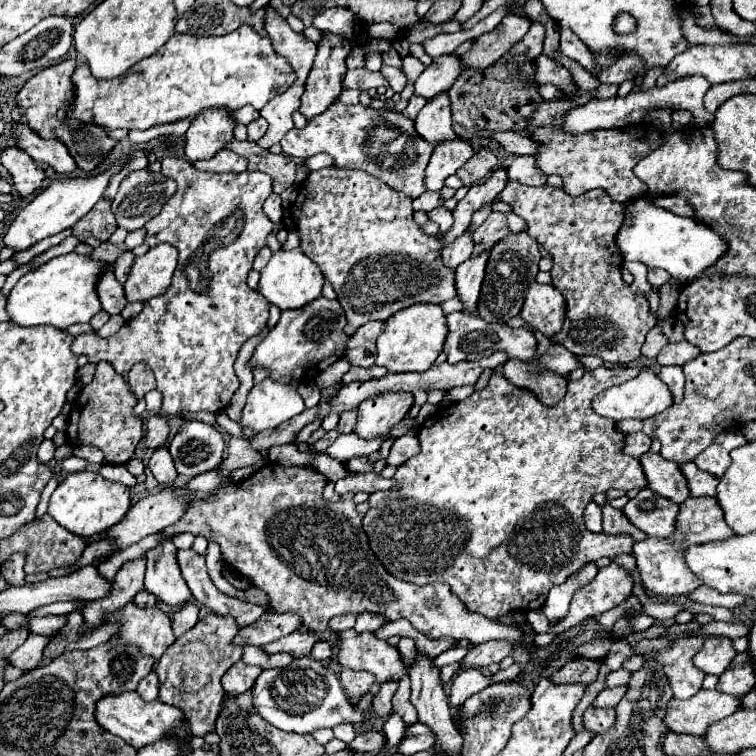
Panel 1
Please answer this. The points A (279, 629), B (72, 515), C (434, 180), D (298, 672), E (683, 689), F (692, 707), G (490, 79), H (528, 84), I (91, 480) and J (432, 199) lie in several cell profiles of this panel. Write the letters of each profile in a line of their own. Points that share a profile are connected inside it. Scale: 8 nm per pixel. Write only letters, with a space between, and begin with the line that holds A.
A
B I
C
D
E
F
G H
J

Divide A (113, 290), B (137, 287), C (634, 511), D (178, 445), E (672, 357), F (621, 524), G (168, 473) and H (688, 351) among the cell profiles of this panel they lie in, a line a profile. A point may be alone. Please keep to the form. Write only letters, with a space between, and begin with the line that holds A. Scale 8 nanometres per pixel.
A
B
C
D
E H
F
G

